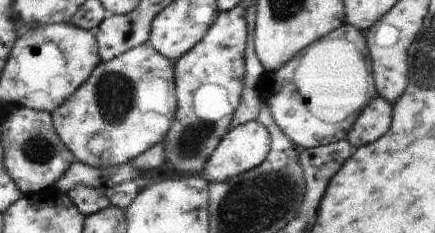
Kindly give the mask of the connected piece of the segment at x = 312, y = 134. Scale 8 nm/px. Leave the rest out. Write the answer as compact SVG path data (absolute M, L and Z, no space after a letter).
M306 46L300 54L292 56L292 60L288 64L284 64L284 68L280 68L280 72L272 72L268 76L268 82L266 82L266 102L270 104L272 108L272 114L274 114L274 120L280 124L280 128L284 130L284 134L294 142L294 146L298 150L312 150L312 148L320 148L320 146L328 146L328 144L336 144L336 142L342 142L342 140L348 140L350 132L356 128L356 122L360 120L360 112L352 114L350 118L346 118L344 122L340 124L330 124L330 122L324 122L324 120L318 120L316 114L312 114L306 104L304 104L304 98L300 96L300 92L296 90L296 66L298 66L298 60L300 56L304 56L308 52L310 46Z

